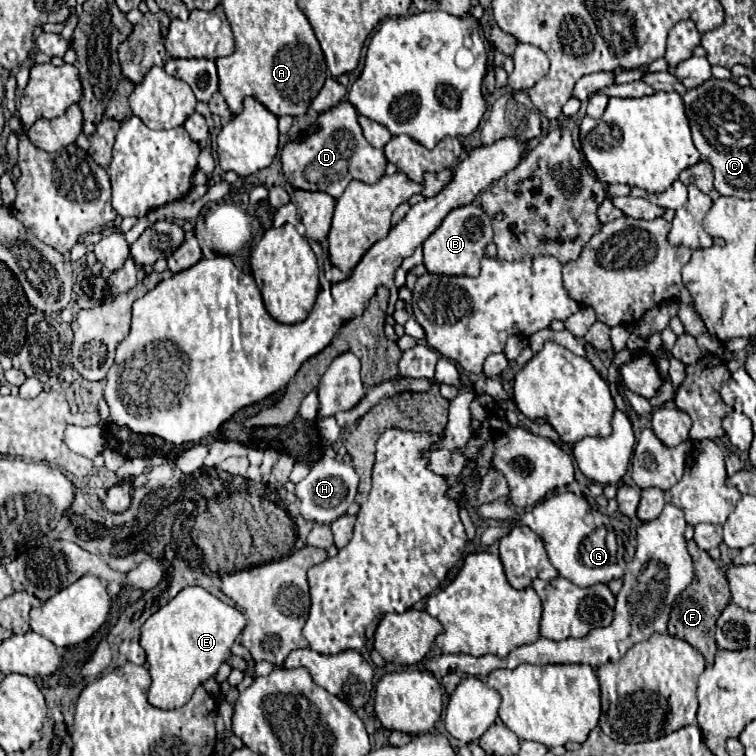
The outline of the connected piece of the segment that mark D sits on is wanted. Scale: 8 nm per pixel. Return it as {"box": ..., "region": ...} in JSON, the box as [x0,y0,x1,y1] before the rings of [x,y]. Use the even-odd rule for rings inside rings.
{"box":[280,101,388,199],"region":[[[342,101],[326,113],[320,113],[318,125],[322,127],[320,133],[300,135],[294,141],[290,141],[280,153],[286,181],[294,189],[324,191],[338,199],[350,181],[358,179],[364,183],[376,183],[384,175],[388,163],[384,151],[374,149],[364,139],[362,129],[358,125],[358,113],[348,101]]]}

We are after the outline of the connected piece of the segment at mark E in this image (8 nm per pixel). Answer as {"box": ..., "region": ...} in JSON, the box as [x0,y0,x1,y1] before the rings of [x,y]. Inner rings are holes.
{"box":[140,587,255,709],"region":[[[184,587],[141,627],[140,645],[146,651],[148,671],[152,675],[148,701],[158,709],[178,709],[186,705],[194,689],[214,677],[218,667],[230,657],[230,647],[234,655],[244,657],[254,669],[255,661],[250,659],[250,653],[240,643],[234,643],[244,625],[246,617],[236,607],[220,601],[202,587]]]}

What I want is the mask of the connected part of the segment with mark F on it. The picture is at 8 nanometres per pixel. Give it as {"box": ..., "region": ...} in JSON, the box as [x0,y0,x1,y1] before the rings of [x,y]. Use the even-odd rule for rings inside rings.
{"box":[668,541,730,665],"region":[[[688,541],[688,551],[692,555],[696,575],[694,575],[692,585],[686,591],[682,591],[680,597],[672,605],[672,613],[670,613],[670,621],[668,621],[668,633],[688,641],[694,649],[698,649],[704,655],[706,665],[710,665],[716,651],[718,651],[716,641],[714,641],[714,625],[730,601],[730,589],[728,589],[724,569],[720,565],[716,565],[706,551],[700,551],[694,541]]]}

